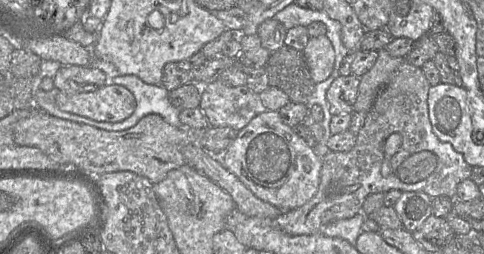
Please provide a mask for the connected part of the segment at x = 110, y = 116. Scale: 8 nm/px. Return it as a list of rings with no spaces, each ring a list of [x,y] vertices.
[[[105,84],[83,93],[66,93],[55,88],[55,103],[65,112],[110,123],[127,119],[136,108],[132,92],[117,84]]]

